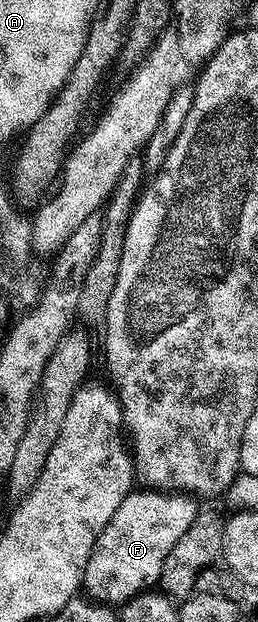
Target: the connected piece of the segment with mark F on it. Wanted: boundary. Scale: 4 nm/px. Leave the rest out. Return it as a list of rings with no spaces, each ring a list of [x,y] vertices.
[[[148,488],[130,492],[123,504],[115,508],[115,516],[111,516],[107,528],[103,528],[93,545],[83,571],[84,593],[89,593],[86,595],[98,604],[124,604],[146,587],[156,587],[167,552],[171,552],[175,540],[191,528],[191,520],[195,520],[198,509],[192,497],[180,492],[158,492]]]

